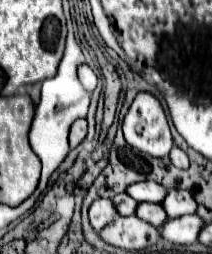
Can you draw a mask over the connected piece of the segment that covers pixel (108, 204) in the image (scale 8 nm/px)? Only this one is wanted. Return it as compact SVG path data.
M99 198L91 204L89 208L89 220L91 220L91 226L99 232L107 226L107 222L111 224L115 218L119 216L119 212L115 210L115 204L107 198Z

